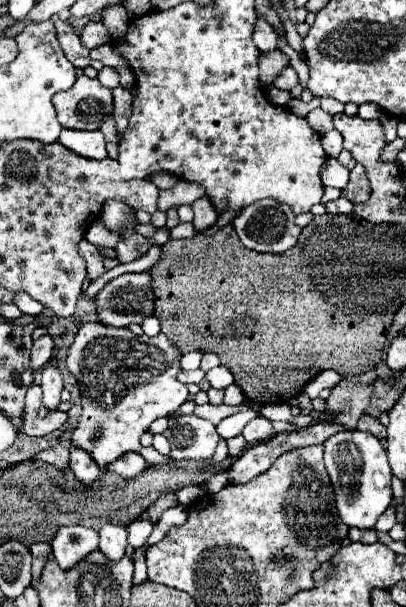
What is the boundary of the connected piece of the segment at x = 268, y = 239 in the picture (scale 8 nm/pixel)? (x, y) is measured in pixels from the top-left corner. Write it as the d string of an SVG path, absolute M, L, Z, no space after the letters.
M262 199L254 205L248 205L234 221L232 221L240 241L244 247L258 251L258 253L286 253L290 247L296 245L300 227L294 223L294 213L288 205L278 203L274 199Z

